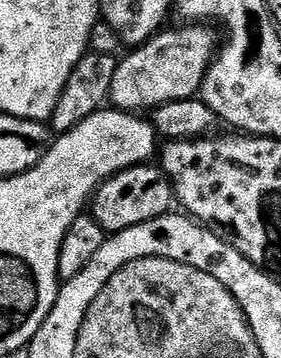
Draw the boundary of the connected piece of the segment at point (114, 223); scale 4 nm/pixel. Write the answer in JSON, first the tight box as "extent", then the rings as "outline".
{"extent":[91,163,174,235],"outline":[[[146,163],[132,165],[129,169],[123,170],[122,173],[116,173],[110,181],[102,183],[91,198],[91,216],[95,219],[95,223],[99,223],[99,227],[105,229],[106,234],[112,235],[127,231],[136,225],[153,221],[156,217],[166,216],[172,210],[169,208],[174,208],[174,205],[173,184],[169,182],[169,178],[165,176],[164,171],[156,164]]]}

